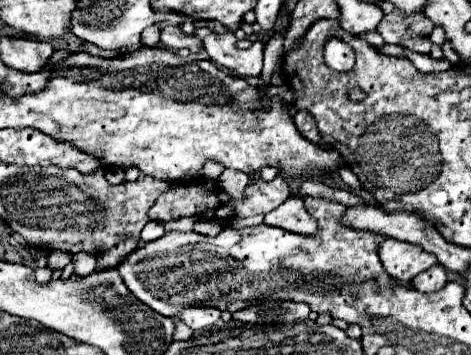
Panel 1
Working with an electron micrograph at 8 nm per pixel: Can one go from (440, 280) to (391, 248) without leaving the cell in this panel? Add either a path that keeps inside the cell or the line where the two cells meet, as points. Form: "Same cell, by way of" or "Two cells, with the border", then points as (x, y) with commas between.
Two cells, with the border (411, 282), (412, 279), (416, 278), (416, 275), (419, 275), (420, 273), (427, 271), (430, 267), (432, 267), (432, 265), (437, 264)

